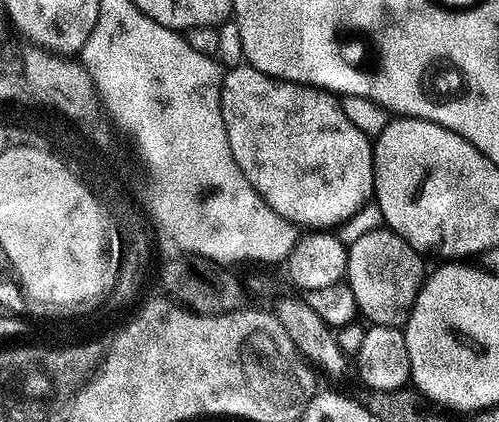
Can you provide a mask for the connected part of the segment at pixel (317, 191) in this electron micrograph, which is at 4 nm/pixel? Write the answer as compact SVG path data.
M239 62L235 68L226 68L222 78L222 93L220 94L220 106L224 118L224 130L228 134L228 146L232 150L232 158L236 158L236 166L252 182L252 190L280 214L288 222L302 230L334 230L337 224L345 225L357 214L365 204L371 203L374 195L374 146L371 137L365 136L356 126L352 126L348 114L344 114L342 101L333 92L324 88L313 88L311 84L293 84L290 80L276 80L273 76L256 70L251 64Z

